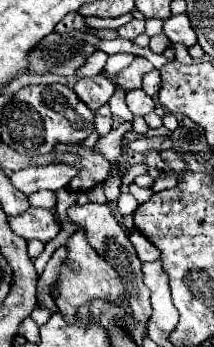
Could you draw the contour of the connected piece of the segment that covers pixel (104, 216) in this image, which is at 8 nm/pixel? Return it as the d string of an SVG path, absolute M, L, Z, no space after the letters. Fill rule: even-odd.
M105 202L105 204L85 204L85 206L71 206L67 210L69 218L75 220L77 224L81 224L81 228L85 230L85 238L89 242L89 246L93 246L93 250L105 258L119 274L121 274L121 280L125 282L125 302L131 306L135 318L147 326L149 322L149 314L151 314L151 306L149 306L149 290L145 290L145 284L141 280L141 262L137 260L137 254L135 254L135 248L133 244L129 242L127 238L127 232L119 226L115 214L113 214L113 208Z

